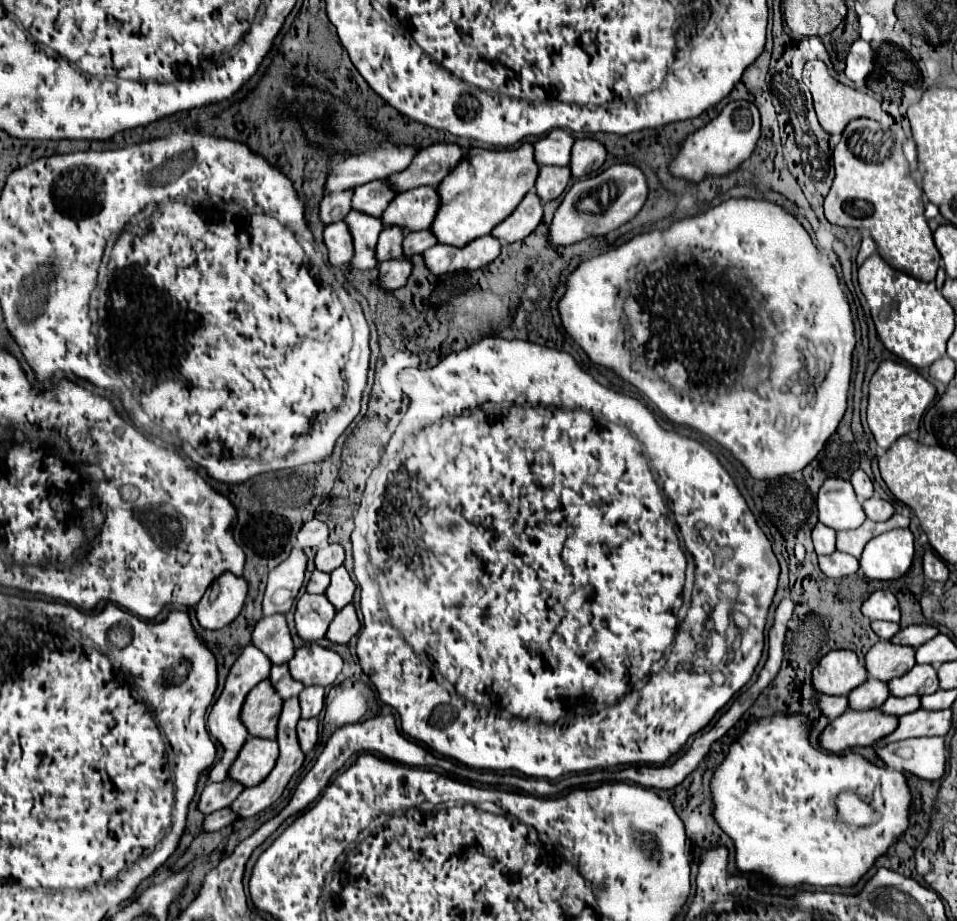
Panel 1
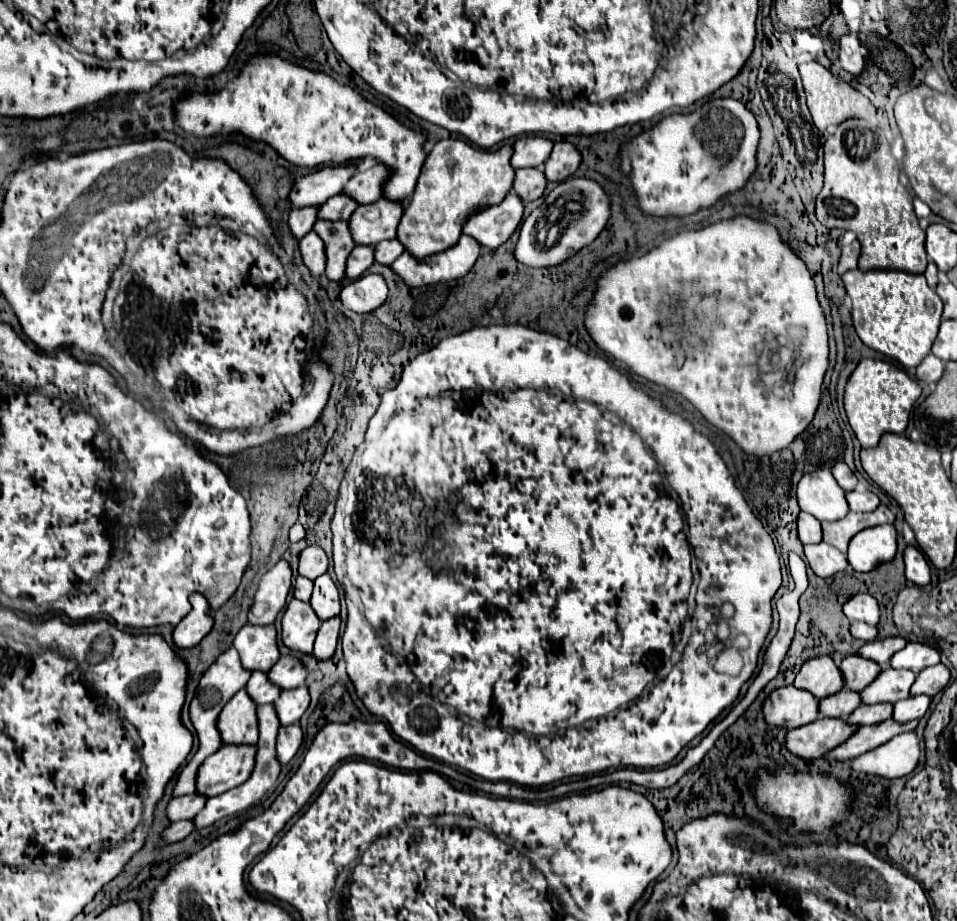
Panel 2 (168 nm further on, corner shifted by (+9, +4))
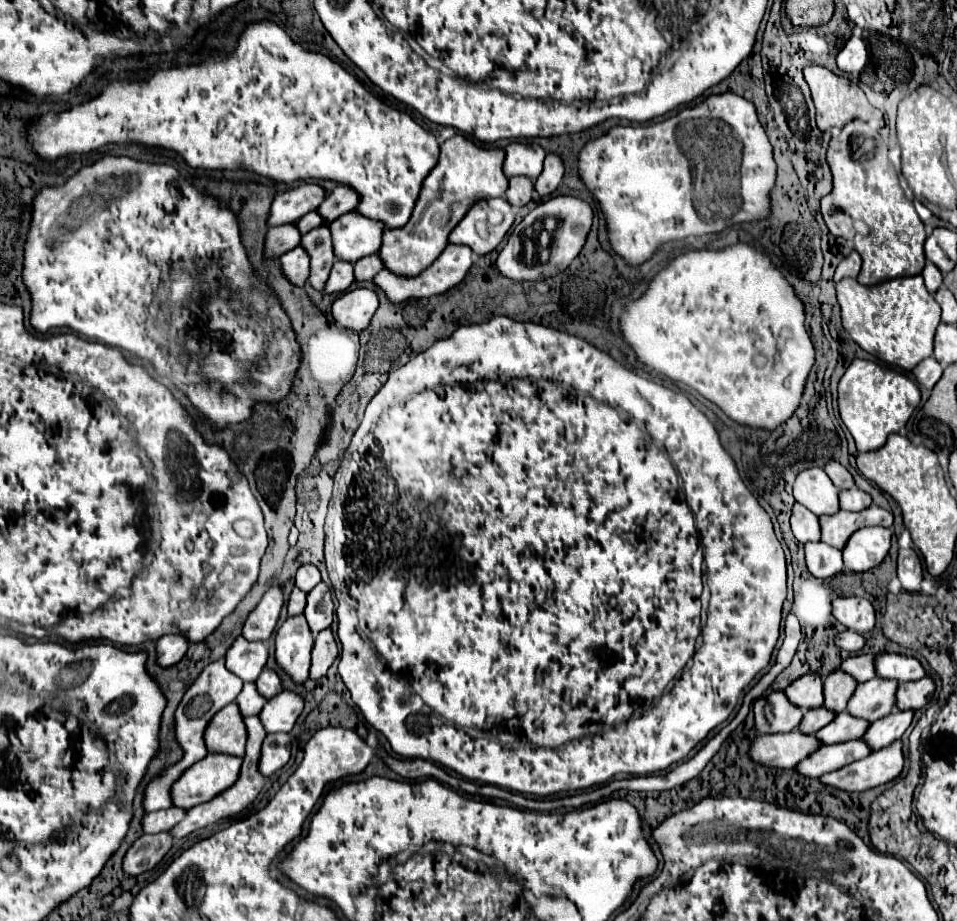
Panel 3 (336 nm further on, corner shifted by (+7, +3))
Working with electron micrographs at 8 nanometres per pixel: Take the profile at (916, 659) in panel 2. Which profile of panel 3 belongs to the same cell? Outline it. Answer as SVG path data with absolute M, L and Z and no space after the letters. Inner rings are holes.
M881 654L875 664L881 678L893 678L899 682L919 680L927 674L925 666L915 656L907 654Z

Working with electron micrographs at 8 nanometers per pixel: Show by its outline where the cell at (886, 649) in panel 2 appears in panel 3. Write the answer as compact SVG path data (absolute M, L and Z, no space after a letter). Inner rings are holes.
M855 654L855 656L849 656L847 660L843 660L839 670L851 674L857 682L865 682L865 680L871 680L877 676L875 658L877 658L875 654Z

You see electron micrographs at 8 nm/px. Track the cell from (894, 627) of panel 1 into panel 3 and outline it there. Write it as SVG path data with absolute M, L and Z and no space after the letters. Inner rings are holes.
M845 630L835 636L835 644L849 652L859 652L865 646L865 636L859 632L853 632L853 630Z

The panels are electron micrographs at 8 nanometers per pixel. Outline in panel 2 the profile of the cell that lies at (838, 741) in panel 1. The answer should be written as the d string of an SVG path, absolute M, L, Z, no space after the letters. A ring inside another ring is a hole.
M821 717L809 725L787 731L785 747L789 753L801 759L819 759L829 749L835 749L837 745L847 741L847 737L851 737L851 733L855 731L857 729L847 725L843 719Z

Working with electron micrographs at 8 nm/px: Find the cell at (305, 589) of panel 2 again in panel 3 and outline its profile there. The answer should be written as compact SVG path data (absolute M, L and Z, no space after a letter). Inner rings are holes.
M293 588L291 596L289 596L289 604L287 604L289 616L303 612L303 608L305 608L305 598L307 598L307 592L303 592L303 590L299 590L299 588Z

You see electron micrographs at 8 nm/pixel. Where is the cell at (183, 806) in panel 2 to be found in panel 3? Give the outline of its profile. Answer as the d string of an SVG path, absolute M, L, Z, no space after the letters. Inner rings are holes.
M177 806L169 808L169 810L157 810L157 812L149 812L143 818L143 830L145 834L157 834L163 830L171 830L177 822L181 822L185 818L187 810L181 810Z

